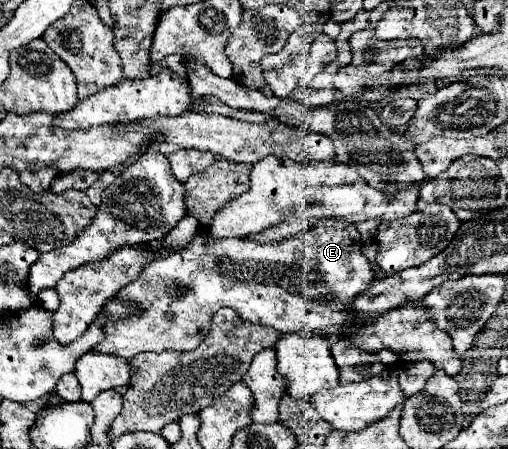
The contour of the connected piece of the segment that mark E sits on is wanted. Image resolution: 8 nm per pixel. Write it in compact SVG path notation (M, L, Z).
M320 220L314 228L304 230L292 238L284 238L280 242L266 242L258 244L252 240L242 242L242 252L238 252L238 238L220 238L212 242L204 242L204 234L196 234L196 238L182 250L162 256L154 262L150 262L138 280L122 288L118 294L124 300L136 302L144 312L136 314L136 318L120 320L106 326L106 338L102 344L98 344L96 352L108 352L122 358L132 358L140 352L164 352L164 350L176 350L186 352L196 348L204 336L208 334L210 318L220 308L232 308L240 312L240 318L270 326L282 334L288 332L314 332L322 330L324 334L334 336L348 336L354 346L358 346L364 352L376 352L382 348L388 348L388 340L408 340L410 350L422 354L428 358L438 370L444 370L448 376L456 376L462 370L462 360L452 348L452 340L444 330L438 330L432 320L428 320L428 314L422 306L404 304L396 310L390 310L388 314L372 320L372 322L352 322L346 312L348 302L364 292L368 284L372 282L374 274L368 264L368 260L360 252L360 234L354 224L348 224L344 220Z

